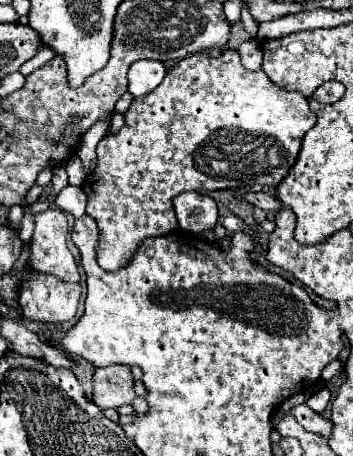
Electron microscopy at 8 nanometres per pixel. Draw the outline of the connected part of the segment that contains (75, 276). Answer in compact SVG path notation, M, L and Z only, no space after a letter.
M48 208L45 212L36 214L28 266L36 272L54 274L64 282L78 282L80 274L66 246L66 234L68 222L63 211Z

